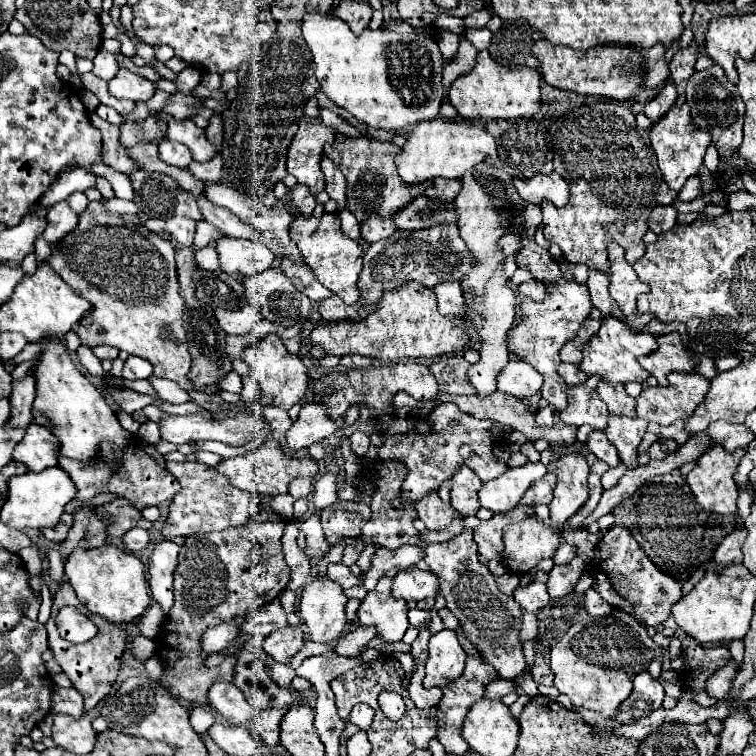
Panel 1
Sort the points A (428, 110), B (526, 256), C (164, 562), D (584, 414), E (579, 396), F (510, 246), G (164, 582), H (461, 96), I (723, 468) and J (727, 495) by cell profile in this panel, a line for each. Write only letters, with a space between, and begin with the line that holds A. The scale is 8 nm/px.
A
B
C G
D E
F
H
I J

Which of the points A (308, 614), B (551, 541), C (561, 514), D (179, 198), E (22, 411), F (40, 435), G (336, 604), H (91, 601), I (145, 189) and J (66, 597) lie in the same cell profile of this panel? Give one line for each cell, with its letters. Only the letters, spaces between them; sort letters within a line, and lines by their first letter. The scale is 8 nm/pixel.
A G
B
C
D I
E
F
H
J

